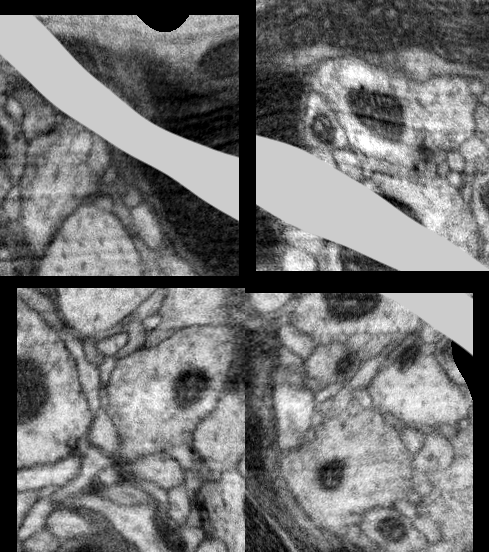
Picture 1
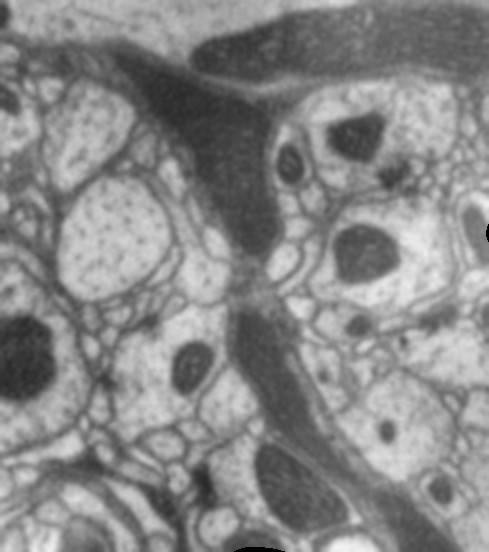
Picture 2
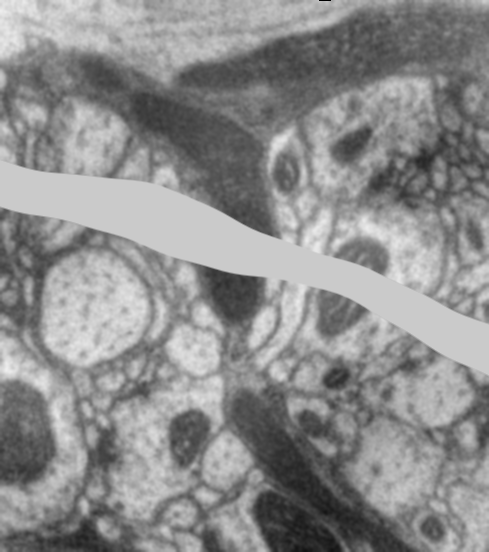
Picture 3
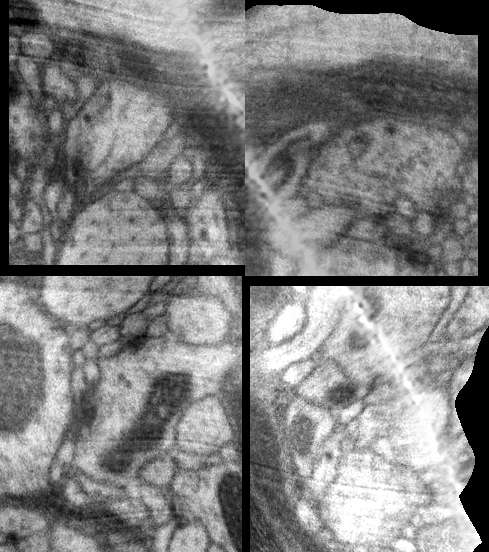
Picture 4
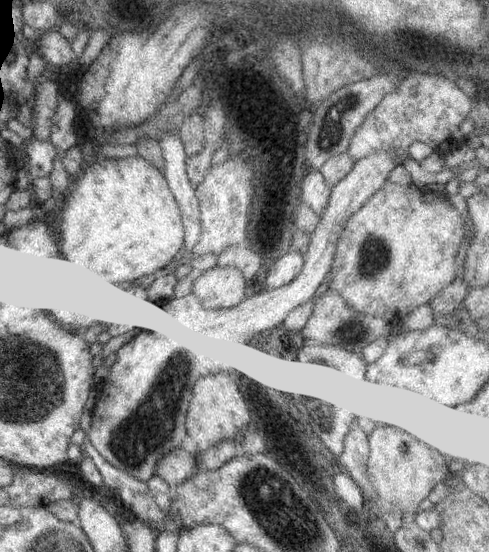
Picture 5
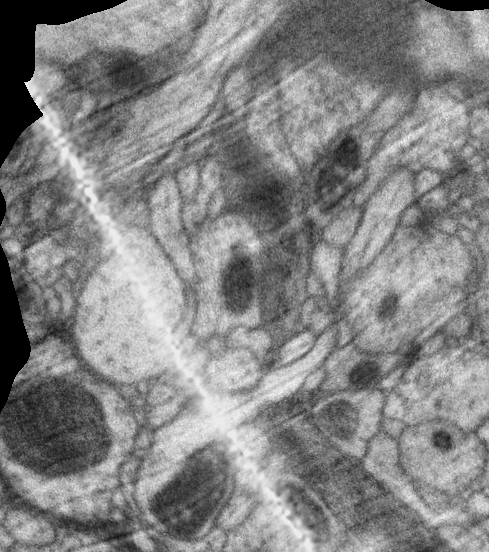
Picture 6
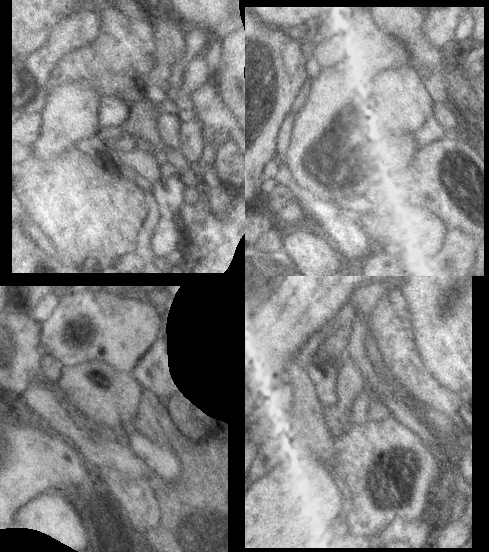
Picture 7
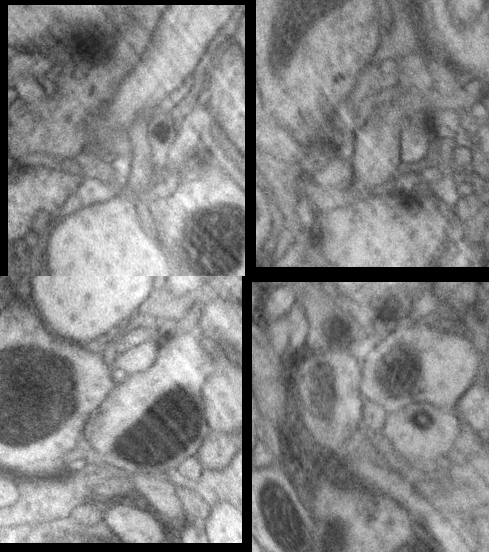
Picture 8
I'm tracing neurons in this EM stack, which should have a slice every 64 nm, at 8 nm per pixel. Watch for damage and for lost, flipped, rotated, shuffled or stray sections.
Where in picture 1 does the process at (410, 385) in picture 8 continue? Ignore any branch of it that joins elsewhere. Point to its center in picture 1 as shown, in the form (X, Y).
(415, 387)

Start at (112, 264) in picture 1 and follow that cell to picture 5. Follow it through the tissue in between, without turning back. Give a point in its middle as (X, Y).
(126, 221)

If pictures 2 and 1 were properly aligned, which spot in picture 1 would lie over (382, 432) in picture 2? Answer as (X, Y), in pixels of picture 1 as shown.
(326, 474)

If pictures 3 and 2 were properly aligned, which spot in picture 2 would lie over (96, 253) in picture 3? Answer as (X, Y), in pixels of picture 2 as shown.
(116, 181)

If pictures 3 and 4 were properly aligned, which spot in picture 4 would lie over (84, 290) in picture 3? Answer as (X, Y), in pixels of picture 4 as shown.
(110, 238)

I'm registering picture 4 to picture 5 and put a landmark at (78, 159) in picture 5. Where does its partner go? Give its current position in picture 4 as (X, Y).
(68, 208)

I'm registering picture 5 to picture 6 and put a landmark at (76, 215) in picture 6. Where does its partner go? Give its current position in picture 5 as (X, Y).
(74, 117)

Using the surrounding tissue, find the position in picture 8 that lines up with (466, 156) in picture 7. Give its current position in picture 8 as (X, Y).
(285, 492)

